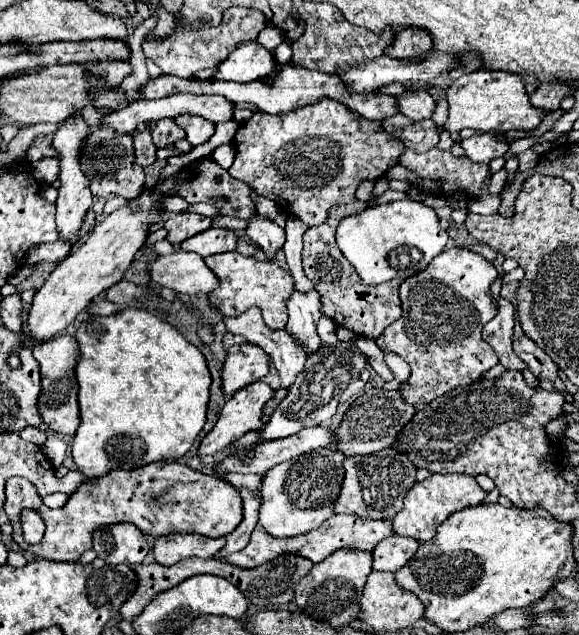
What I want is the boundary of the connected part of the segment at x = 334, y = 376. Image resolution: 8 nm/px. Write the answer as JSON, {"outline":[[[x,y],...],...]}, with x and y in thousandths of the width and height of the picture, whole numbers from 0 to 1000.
{"outline":[[[589,540],[589,543],[579,543],[579,546],[561,543],[558,553],[547,553],[544,559],[534,559],[530,569],[527,569],[527,581],[516,587],[503,616],[482,635],[475,650],[468,654],[465,669],[451,679],[451,685],[447,685],[451,694],[447,698],[499,688],[499,685],[509,685],[513,679],[520,679],[527,672],[547,672],[558,663],[572,660],[582,647],[589,616],[603,603],[620,597],[620,587],[630,581],[630,572],[634,572],[634,562],[617,546],[606,546],[599,540]]]}

